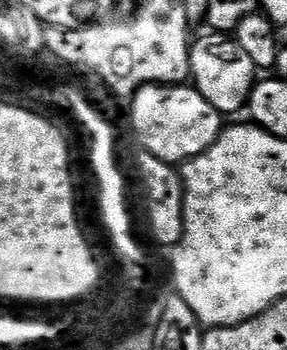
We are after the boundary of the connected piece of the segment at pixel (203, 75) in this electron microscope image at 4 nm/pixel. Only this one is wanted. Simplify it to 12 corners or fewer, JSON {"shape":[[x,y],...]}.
{"shape":[[231,36],[191,42],[190,81],[221,115],[243,110],[258,70]]}

